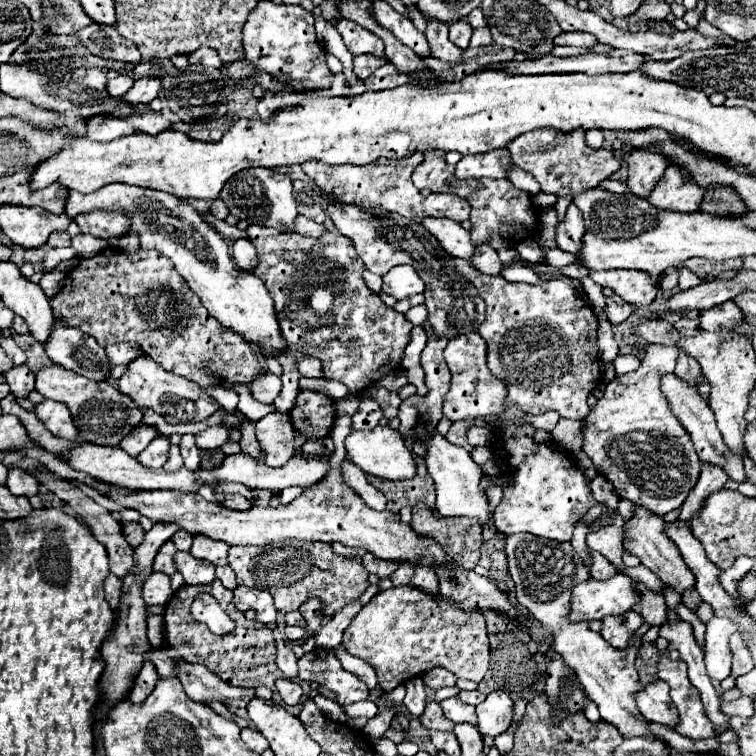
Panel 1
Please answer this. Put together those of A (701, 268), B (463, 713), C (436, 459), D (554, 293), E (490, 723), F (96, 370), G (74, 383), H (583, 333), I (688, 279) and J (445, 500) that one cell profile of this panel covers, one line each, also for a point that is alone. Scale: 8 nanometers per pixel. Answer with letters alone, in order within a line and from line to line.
A
B
C J
D H
E
F
G
I

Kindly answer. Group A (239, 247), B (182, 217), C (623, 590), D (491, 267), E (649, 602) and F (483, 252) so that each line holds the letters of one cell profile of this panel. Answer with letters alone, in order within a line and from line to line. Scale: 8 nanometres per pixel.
A
B
C
D F
E

